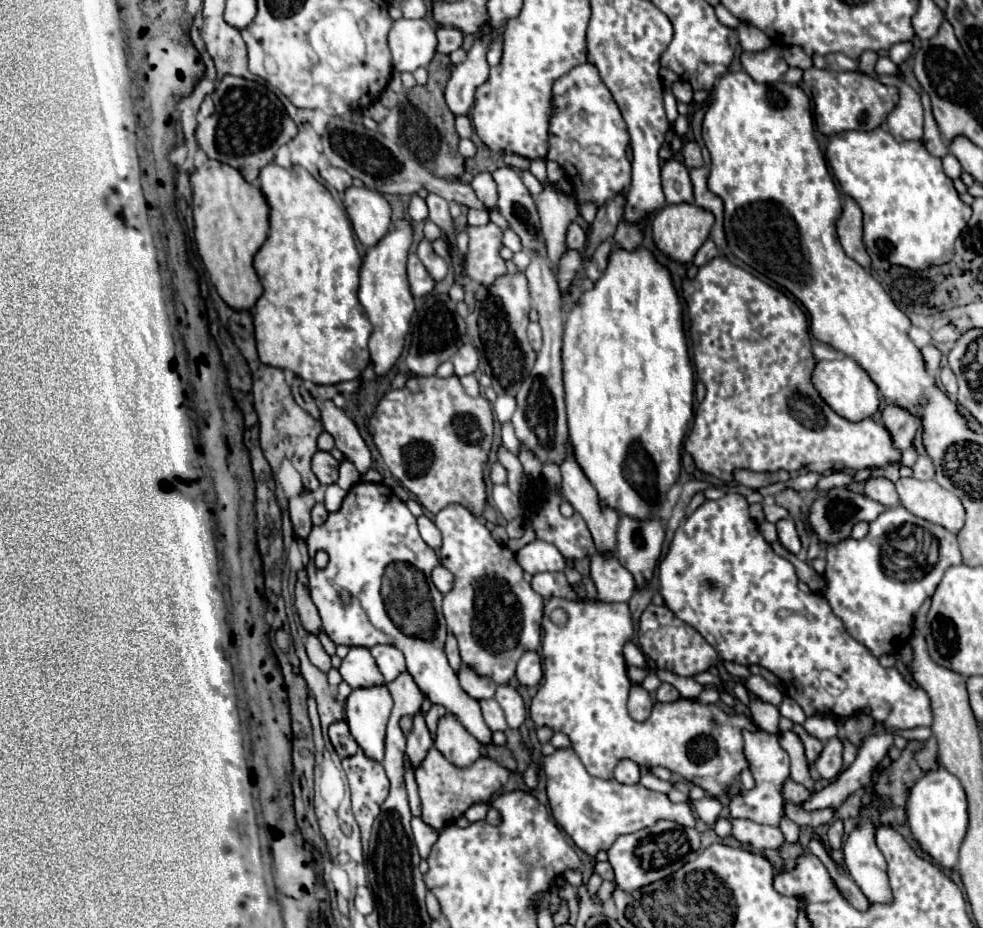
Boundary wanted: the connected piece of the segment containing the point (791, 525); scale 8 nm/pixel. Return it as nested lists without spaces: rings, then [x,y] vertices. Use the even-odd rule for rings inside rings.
[[[791,518],[777,522],[777,534],[779,534],[779,542],[781,542],[789,552],[799,554],[801,542],[799,542],[799,536],[797,536],[797,530],[795,530],[795,522],[793,522]]]

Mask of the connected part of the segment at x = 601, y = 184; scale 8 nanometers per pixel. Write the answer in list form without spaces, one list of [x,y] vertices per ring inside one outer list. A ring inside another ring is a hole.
[[[589,62],[579,64],[577,68],[569,70],[553,84],[553,112],[549,118],[549,148],[547,160],[553,160],[563,166],[569,180],[573,180],[573,190],[579,202],[593,200],[597,206],[611,200],[617,192],[627,190],[631,186],[631,162],[627,160],[627,124],[609,92],[605,88],[601,76],[597,76],[597,68]]]

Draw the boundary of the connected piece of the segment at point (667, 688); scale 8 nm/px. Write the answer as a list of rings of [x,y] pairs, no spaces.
[[[663,682],[663,684],[657,688],[657,700],[659,700],[659,702],[673,702],[673,700],[677,700],[677,698],[681,698],[681,696],[679,696],[679,692],[677,692],[671,684]]]

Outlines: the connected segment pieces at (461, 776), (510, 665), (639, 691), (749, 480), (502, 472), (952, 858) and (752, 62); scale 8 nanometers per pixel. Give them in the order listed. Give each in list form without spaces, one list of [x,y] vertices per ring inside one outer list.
[[[429,748],[425,760],[415,768],[415,778],[421,798],[421,820],[433,830],[441,830],[443,826],[451,824],[451,820],[457,822],[471,804],[489,802],[489,798],[507,782],[509,770],[489,756],[481,756],[469,768],[457,768],[455,764],[445,760],[445,756],[437,748]]]
[[[445,506],[441,512],[435,514],[435,524],[443,534],[443,544],[439,548],[441,564],[455,576],[453,590],[447,592],[443,598],[443,616],[447,620],[447,628],[455,634],[459,642],[463,664],[469,664],[481,676],[493,678],[495,684],[505,684],[515,674],[519,658],[527,650],[537,650],[541,642],[543,598],[533,592],[531,584],[523,580],[523,568],[515,560],[515,552],[511,552],[505,544],[495,542],[487,526],[481,524],[465,506]]]
[[[633,684],[629,692],[629,716],[637,722],[645,722],[651,716],[653,702],[647,690],[643,690],[639,684]]]
[[[737,470],[735,474],[735,480],[747,488],[753,488],[753,490],[759,490],[763,486],[769,486],[773,482],[785,482],[789,480],[789,472],[785,470],[779,470],[779,472],[749,472],[749,470]]]
[[[495,462],[495,464],[491,466],[489,482],[491,482],[493,486],[497,486],[497,484],[507,484],[507,470],[501,466],[501,462]]]
[[[945,768],[927,772],[921,780],[917,780],[907,802],[907,826],[921,850],[927,852],[935,864],[943,870],[955,870],[957,852],[967,832],[967,798],[959,780]]]
[[[777,46],[763,52],[743,52],[741,66],[757,82],[777,82],[787,72],[787,64]]]

